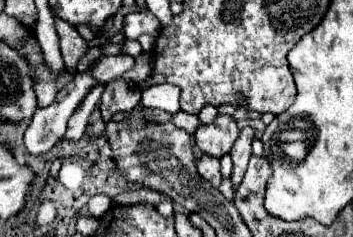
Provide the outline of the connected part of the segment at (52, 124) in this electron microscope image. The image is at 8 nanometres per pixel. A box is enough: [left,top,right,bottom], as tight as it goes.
[24,69,94,155]

